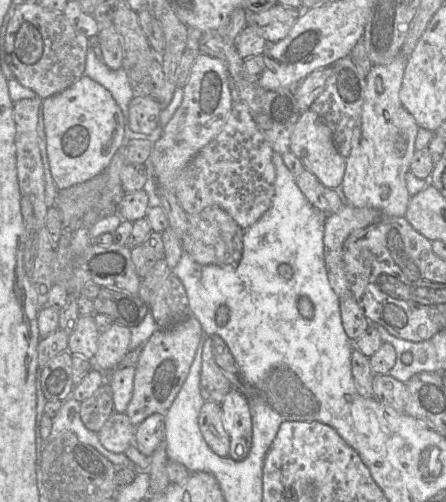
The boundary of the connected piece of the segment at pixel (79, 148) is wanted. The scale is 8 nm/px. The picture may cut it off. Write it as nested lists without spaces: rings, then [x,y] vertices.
[[[83,75],[64,91],[42,101],[50,171],[58,190],[88,181],[100,174],[128,139],[126,119],[112,94]]]

